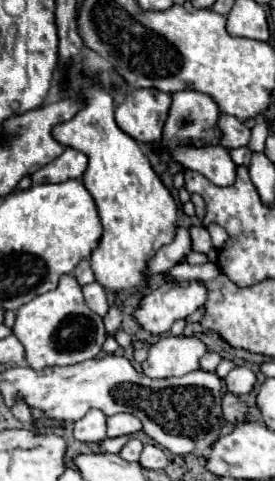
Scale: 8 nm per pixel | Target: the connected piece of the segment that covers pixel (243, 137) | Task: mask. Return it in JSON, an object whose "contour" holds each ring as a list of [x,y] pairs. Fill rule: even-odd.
{"contour":[[[220,115],[218,127],[222,131],[222,147],[234,149],[248,145],[250,141],[250,127],[244,125],[244,121],[238,121],[232,115]]]}

